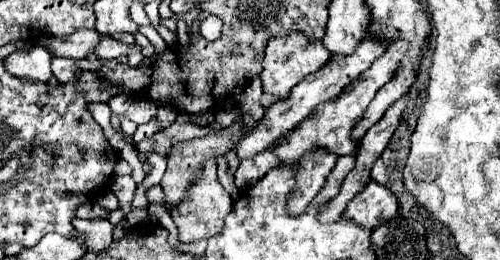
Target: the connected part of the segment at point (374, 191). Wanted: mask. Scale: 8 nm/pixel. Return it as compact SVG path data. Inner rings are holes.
M371 180L349 204L345 210L345 216L359 222L361 226L373 230L385 218L395 216L399 210L397 196L383 184Z

